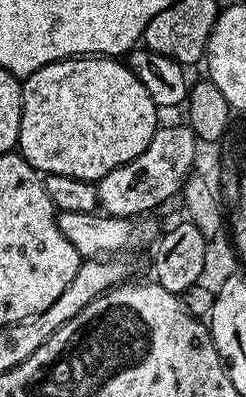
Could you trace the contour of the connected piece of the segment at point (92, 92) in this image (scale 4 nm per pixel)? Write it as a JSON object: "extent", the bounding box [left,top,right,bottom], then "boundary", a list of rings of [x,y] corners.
{"extent":[18,58,157,182],"boundary":[[[119,58],[58,60],[22,81],[23,113],[18,151],[40,173],[98,182],[109,170],[137,158],[156,128],[157,105]]]}

